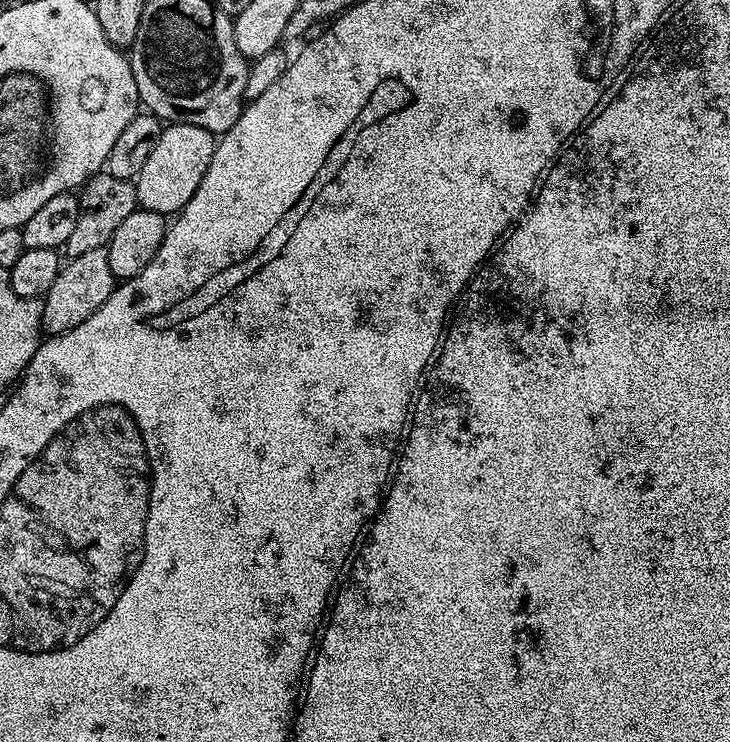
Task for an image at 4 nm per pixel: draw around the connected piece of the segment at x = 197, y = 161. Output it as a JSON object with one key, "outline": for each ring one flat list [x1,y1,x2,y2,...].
{"outline":[[169,123,161,127,158,143,134,181,137,205,165,214,181,212,186,202,194,198,194,190,198,190,202,178,206,178,206,166,210,166,210,158,214,158,216,141,217,137,202,130,202,126]]}

